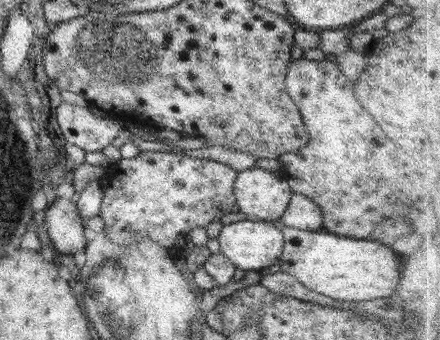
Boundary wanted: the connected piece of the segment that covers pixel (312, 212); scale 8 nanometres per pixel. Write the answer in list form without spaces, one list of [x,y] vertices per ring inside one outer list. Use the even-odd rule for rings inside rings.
[[[292,193],[289,206],[279,220],[285,226],[315,232],[322,230],[323,211],[313,200],[299,193]]]

